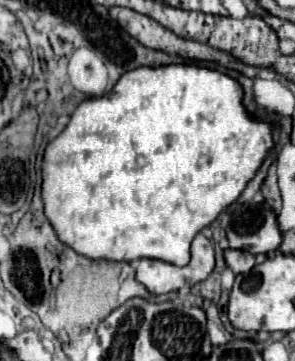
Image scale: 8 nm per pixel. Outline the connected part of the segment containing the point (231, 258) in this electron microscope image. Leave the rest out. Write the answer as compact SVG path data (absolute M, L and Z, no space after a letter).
M224 250L224 258L226 258L226 264L228 268L234 272L234 274L248 274L252 270L252 266L256 264L254 262L254 256L250 252L244 252L244 250Z

